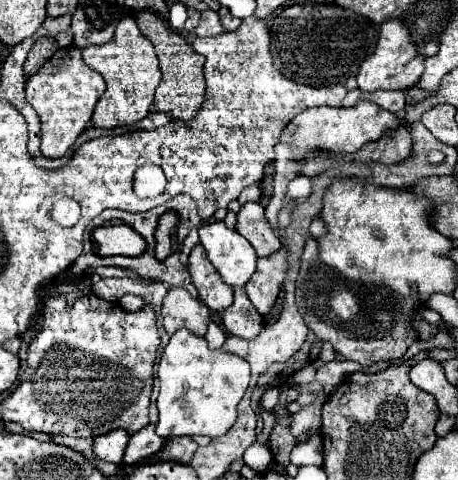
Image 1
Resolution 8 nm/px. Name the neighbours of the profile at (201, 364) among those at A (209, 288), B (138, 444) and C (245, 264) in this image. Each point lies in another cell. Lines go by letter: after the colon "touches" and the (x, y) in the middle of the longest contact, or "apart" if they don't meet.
A: apart
B: touches (157, 434)
C: apart

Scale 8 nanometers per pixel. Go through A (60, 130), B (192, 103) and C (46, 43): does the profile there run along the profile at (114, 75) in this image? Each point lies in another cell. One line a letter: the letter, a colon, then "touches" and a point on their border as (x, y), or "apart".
A: touches (100, 76)
B: touches (156, 58)
C: apart

